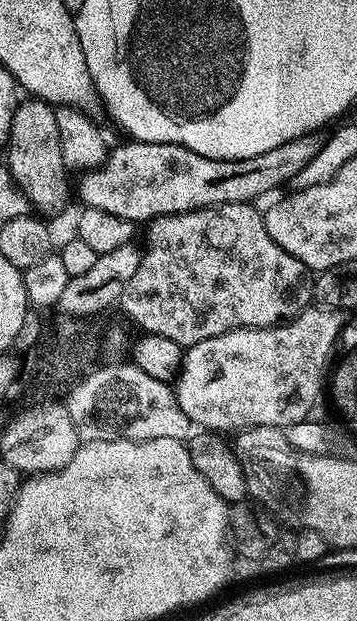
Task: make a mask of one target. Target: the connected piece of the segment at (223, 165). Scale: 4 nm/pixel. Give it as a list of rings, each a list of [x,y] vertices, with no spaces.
[[[316,133],[303,135],[294,141],[286,141],[286,145],[266,149],[266,153],[258,153],[258,157],[245,159],[211,159],[202,157],[202,153],[194,153],[182,145],[173,143],[124,142],[128,143],[122,144],[121,147],[113,146],[107,159],[100,166],[93,167],[79,176],[80,199],[84,207],[106,209],[106,213],[114,213],[114,217],[126,217],[132,223],[140,225],[163,215],[181,215],[203,207],[221,207],[227,203],[252,203],[269,189],[281,189],[285,186],[284,183],[291,184],[295,175],[309,165],[311,159],[318,154],[322,139]]]

